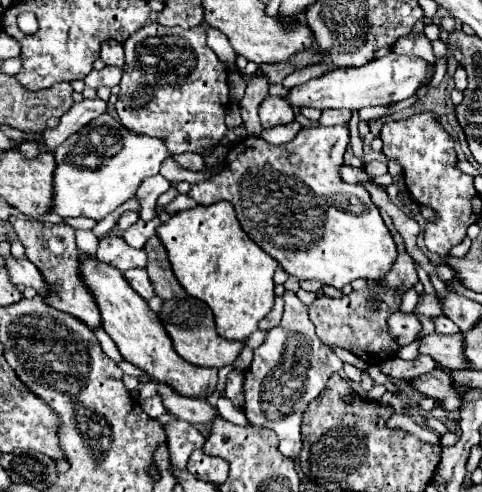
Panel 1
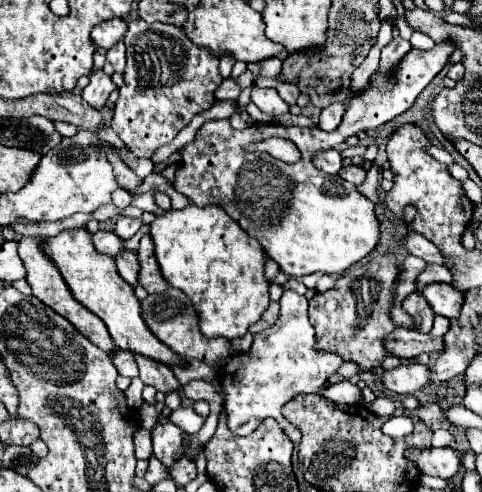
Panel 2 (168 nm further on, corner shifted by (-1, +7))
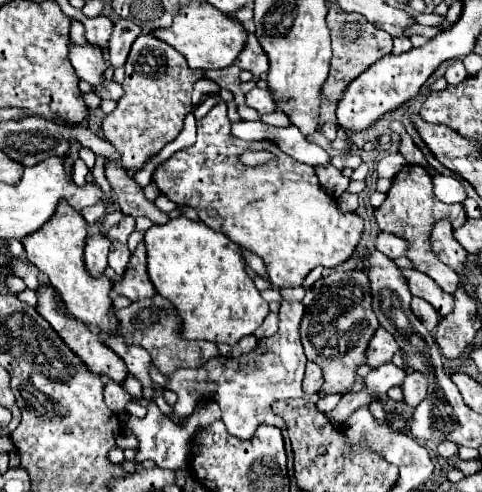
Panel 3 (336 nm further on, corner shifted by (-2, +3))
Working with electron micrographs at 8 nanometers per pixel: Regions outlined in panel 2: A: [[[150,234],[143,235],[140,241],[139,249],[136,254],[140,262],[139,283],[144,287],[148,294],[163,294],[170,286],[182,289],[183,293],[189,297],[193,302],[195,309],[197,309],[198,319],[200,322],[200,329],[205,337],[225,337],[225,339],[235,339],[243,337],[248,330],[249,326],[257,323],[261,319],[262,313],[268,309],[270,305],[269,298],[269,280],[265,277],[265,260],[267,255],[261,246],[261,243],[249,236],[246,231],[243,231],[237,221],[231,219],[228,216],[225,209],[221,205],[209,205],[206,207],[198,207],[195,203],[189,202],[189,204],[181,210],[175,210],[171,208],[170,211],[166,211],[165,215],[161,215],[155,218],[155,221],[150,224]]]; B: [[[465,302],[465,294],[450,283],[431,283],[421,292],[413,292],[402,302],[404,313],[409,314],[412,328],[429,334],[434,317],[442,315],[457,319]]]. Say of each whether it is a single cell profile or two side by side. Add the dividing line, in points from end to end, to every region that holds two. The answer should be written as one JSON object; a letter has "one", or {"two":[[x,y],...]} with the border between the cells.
{"A":{"two":[[150,234],[158,267],[162,276],[170,285]]},"B":{"two":[[420,292],[427,303],[436,314]]}}

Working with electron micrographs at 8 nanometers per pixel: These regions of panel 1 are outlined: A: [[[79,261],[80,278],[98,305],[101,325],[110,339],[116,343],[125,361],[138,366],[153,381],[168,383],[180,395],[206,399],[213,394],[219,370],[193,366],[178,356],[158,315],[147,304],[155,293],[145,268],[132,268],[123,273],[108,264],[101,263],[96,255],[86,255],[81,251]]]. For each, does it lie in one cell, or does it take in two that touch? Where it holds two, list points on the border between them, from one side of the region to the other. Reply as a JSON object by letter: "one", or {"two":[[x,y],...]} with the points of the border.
{"A":{"two":[[123,273],[126,282],[147,300]]}}

